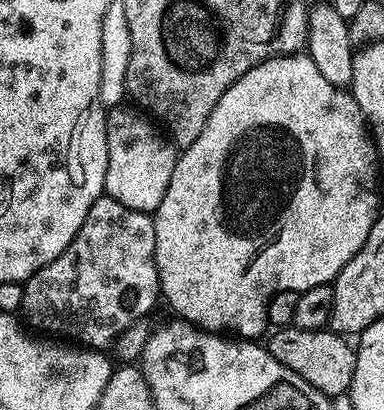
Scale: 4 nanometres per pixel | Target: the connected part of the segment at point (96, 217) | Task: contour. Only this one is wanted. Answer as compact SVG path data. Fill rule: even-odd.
M101 195L94 207L90 207L86 223L78 227L78 235L74 235L70 247L23 282L23 287L22 317L33 330L45 329L48 332L45 334L60 339L67 338L64 336L69 333L73 342L97 351L107 350L107 345L115 346L131 324L151 314L156 300L159 302L162 297L156 266L153 214L127 209L113 197Z

